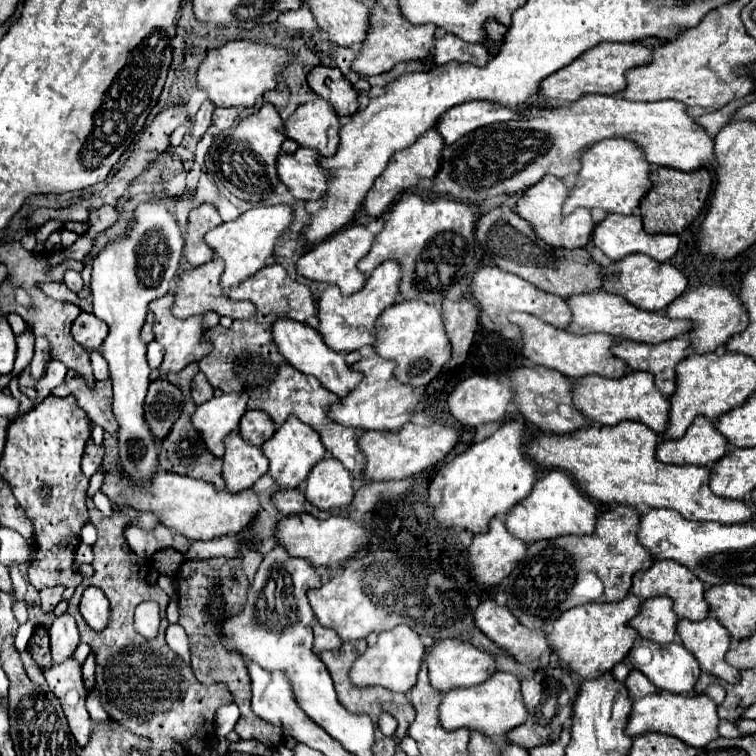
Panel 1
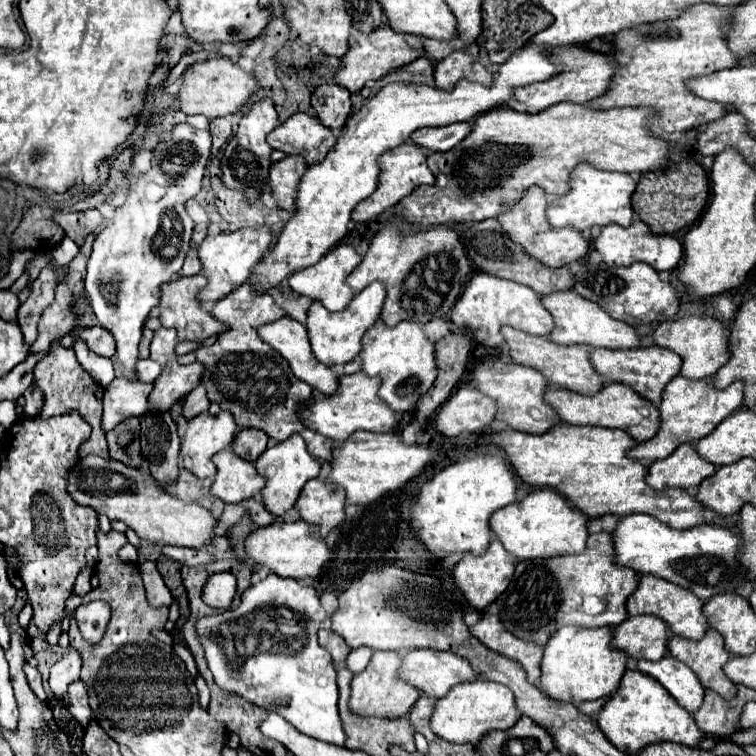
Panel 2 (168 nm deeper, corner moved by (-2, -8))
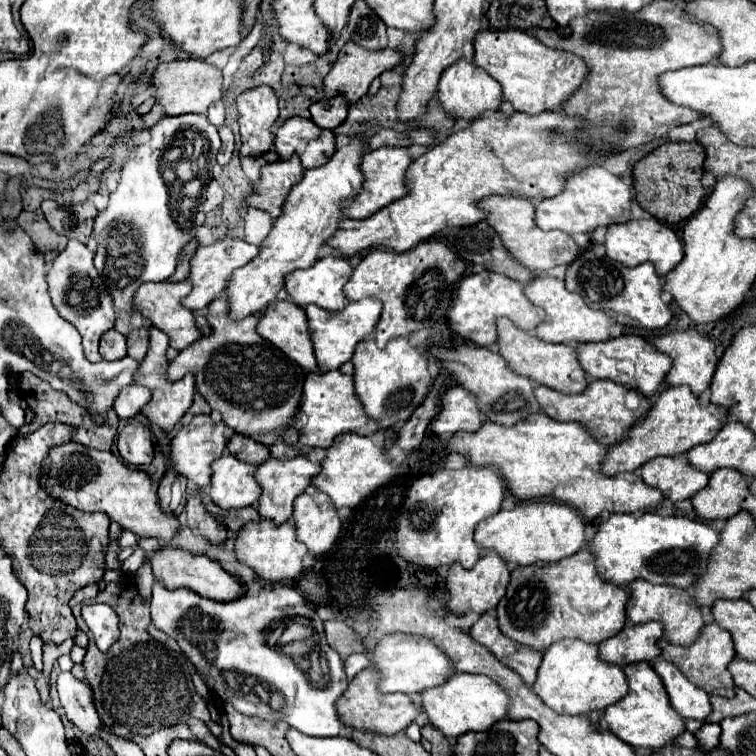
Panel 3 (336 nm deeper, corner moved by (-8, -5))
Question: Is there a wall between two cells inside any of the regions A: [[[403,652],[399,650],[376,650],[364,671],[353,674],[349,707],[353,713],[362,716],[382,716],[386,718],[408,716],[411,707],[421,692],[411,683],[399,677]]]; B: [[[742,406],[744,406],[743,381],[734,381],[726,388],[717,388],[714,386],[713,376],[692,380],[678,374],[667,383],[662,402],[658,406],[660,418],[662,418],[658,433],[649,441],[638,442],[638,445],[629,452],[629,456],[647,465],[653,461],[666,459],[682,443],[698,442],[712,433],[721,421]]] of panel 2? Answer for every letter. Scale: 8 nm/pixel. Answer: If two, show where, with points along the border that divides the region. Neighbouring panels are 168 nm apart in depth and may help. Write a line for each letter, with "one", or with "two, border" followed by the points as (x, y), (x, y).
A: one
B: one

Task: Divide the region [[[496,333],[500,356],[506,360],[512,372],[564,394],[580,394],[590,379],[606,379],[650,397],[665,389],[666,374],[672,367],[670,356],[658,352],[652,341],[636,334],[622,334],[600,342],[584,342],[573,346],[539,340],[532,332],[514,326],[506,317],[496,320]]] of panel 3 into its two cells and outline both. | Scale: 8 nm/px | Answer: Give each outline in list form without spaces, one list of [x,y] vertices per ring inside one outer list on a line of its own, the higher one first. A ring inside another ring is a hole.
[[[499,317],[496,320],[496,333],[500,356],[506,360],[512,372],[528,377],[537,385],[548,386],[564,394],[580,394],[585,390],[590,378],[578,362],[575,346],[539,340],[532,332],[514,326],[506,317]]]
[[[622,334],[600,342],[578,343],[575,352],[588,378],[612,380],[623,384],[626,389],[637,390],[646,397],[665,389],[666,374],[672,367],[670,356],[658,352],[652,341],[636,334]]]

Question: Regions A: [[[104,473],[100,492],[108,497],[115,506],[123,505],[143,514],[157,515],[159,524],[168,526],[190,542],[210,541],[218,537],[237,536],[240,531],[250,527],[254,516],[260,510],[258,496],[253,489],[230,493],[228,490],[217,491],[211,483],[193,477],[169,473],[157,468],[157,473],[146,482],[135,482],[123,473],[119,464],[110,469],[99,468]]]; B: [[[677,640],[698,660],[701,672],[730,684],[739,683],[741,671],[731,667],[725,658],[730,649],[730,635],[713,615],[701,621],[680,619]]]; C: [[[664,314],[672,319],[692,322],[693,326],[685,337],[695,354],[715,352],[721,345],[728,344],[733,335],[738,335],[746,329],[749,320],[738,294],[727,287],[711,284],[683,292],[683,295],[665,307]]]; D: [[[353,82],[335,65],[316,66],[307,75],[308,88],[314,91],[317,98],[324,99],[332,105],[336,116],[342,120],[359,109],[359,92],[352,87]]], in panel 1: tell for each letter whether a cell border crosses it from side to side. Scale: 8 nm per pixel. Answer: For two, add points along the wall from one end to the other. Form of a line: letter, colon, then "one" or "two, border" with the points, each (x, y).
A: one
B: one
C: one
D: one

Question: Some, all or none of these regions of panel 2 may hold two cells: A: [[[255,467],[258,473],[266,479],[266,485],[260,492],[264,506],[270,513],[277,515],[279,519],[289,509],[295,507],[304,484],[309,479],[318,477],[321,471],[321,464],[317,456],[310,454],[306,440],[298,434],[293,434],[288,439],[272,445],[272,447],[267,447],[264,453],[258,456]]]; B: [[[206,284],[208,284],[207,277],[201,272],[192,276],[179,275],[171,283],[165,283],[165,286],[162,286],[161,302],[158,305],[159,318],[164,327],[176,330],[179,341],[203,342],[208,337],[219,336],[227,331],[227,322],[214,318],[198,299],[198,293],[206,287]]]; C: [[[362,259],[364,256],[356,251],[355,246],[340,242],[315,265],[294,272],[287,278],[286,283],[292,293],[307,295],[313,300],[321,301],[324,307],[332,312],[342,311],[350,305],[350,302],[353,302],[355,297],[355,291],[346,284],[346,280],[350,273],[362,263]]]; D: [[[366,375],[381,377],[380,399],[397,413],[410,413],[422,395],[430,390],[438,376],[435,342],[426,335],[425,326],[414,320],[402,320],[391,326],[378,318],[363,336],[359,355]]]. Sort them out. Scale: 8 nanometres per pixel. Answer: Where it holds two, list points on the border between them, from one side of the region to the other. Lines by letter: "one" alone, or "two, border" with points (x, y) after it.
A: one
B: one
C: one
D: one

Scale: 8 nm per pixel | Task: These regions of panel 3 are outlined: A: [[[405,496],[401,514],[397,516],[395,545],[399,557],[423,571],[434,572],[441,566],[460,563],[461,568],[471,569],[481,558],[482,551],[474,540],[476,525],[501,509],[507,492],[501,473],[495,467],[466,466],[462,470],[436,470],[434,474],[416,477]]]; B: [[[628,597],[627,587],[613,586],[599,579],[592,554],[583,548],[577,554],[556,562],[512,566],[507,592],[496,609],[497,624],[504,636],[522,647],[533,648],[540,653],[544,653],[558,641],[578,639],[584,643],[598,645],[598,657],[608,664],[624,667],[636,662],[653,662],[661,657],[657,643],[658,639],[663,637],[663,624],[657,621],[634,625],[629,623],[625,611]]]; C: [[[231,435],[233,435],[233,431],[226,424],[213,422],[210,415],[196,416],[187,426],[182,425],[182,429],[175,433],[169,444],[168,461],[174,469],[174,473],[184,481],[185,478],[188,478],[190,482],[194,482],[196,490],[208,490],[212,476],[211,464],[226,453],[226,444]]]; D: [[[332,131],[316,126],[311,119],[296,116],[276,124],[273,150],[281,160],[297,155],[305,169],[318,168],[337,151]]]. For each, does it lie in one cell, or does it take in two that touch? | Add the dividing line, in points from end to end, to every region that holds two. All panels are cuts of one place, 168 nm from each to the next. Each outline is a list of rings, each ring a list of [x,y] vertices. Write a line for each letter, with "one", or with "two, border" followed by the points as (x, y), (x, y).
A: one
B: two, border (627, 621), (614, 635), (603, 640), (598, 645)
C: one
D: one

